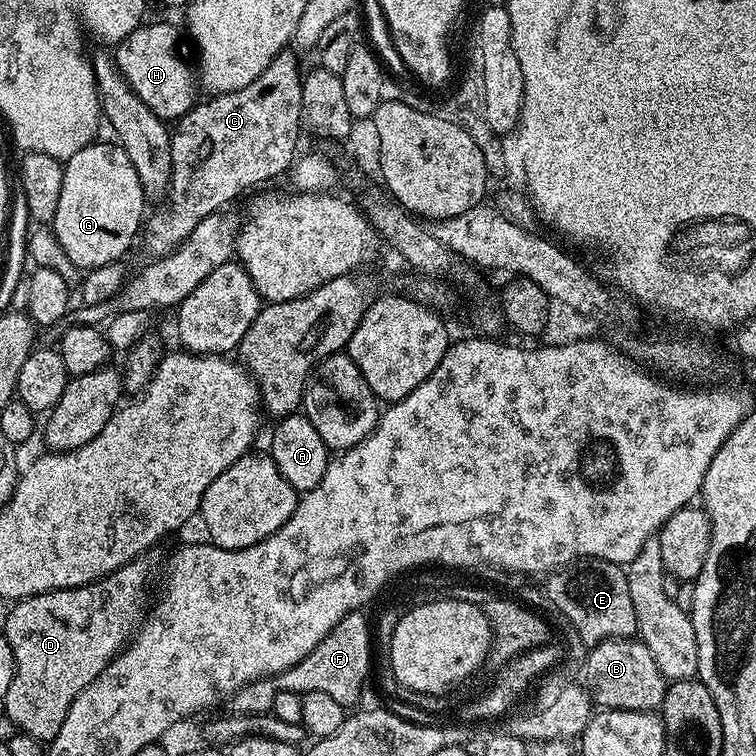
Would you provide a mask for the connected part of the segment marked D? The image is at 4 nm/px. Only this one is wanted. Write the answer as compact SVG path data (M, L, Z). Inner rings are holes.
M144 558L134 559L100 580L77 588L59 588L53 592L28 596L9 607L12 609L4 620L2 634L10 642L16 665L10 690L6 690L2 712L8 715L13 729L45 742L52 741L58 730L62 730L62 722L66 722L66 714L70 714L74 698L78 698L78 694L82 694L82 690L86 690L86 686L90 686L90 682L94 682L102 670L106 670L109 662L128 647L128 641L136 635L150 608L147 588L152 568L146 561Z

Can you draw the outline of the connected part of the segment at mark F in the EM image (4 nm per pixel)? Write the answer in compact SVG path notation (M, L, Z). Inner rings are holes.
M363 611L351 612L302 662L298 662L290 670L280 673L275 679L256 680L253 684L247 684L242 690L238 690L230 701L231 711L242 716L262 716L272 711L272 699L280 690L311 690L317 688L322 694L330 694L334 702L351 706L360 696L364 688L364 679L368 676L368 667L372 664L372 638L373 629L370 620L364 617Z

